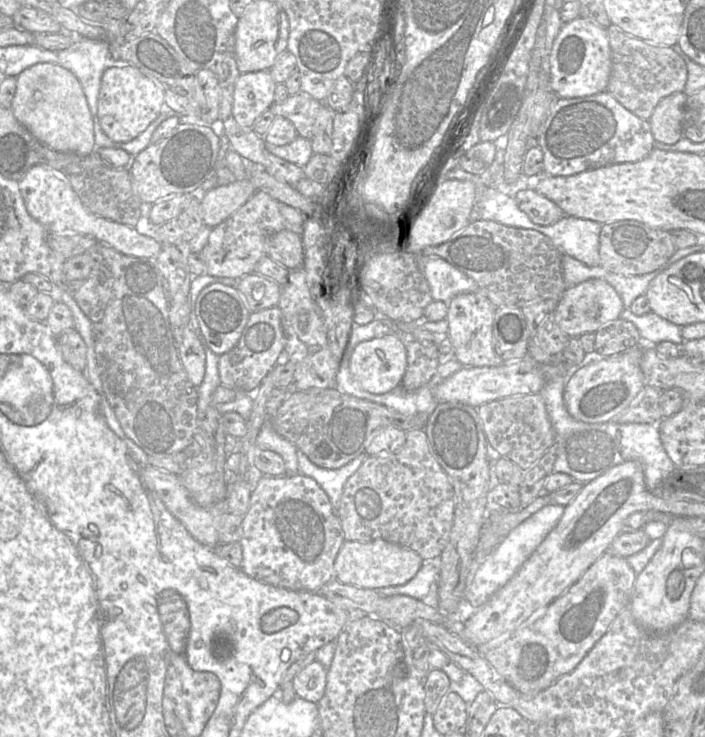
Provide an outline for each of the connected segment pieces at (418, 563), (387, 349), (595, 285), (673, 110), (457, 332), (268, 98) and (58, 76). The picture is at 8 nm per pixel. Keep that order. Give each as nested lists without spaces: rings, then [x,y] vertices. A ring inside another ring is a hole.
[[[383,539],[345,541],[334,561],[334,577],[343,584],[375,589],[407,583],[422,565],[423,559],[415,551]]]
[[[393,332],[381,338],[359,343],[353,350],[349,370],[360,387],[372,394],[385,394],[401,385],[407,368],[407,351],[401,339]]]
[[[589,279],[564,290],[554,315],[560,329],[571,338],[585,332],[594,333],[606,323],[618,319],[624,309],[622,299],[609,283],[601,279]]]
[[[673,93],[659,101],[648,120],[654,139],[658,142],[673,145],[682,136],[681,121],[687,95]]]
[[[479,291],[459,294],[448,303],[445,319],[448,322],[448,336],[453,346],[452,356],[464,367],[495,367],[504,362],[494,350],[493,319],[495,310],[496,307]]]
[[[270,70],[240,73],[234,88],[232,115],[244,129],[252,129],[255,120],[274,102],[276,82]]]
[[[37,63],[17,76],[11,110],[15,118],[41,143],[58,152],[87,155],[96,150],[94,123],[83,88],[68,69]]]

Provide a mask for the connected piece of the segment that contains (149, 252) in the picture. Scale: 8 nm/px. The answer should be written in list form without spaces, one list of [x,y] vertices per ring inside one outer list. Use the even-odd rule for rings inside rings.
[[[45,164],[32,166],[19,180],[19,189],[30,216],[41,223],[49,233],[78,233],[94,237],[125,255],[156,259],[162,244],[155,238],[141,235],[134,227],[114,222],[90,212],[73,190],[69,180],[60,171]]]

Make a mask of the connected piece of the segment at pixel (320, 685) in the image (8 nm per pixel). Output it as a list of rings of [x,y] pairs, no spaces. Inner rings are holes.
[[[314,660],[303,668],[292,680],[297,697],[318,703],[326,687],[327,670]]]

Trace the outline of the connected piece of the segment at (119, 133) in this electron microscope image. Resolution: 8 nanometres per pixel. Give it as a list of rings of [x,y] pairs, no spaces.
[[[109,65],[102,76],[98,96],[98,118],[103,132],[114,142],[132,141],[159,116],[163,107],[162,86],[133,65]]]

